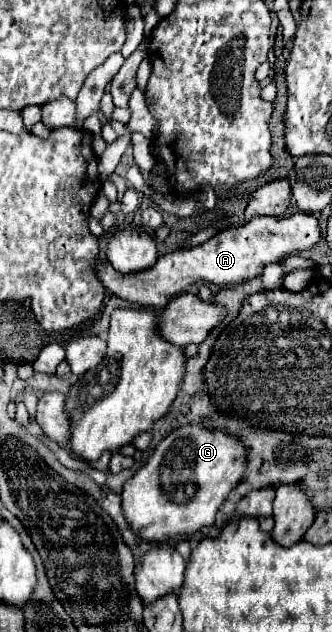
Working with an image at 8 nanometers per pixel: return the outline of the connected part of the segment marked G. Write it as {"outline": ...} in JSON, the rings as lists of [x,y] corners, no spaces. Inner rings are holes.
{"outline":[[[187,424],[173,430],[165,436],[149,460],[135,472],[135,476],[125,484],[123,490],[123,512],[129,526],[135,532],[141,532],[147,540],[159,542],[171,534],[193,534],[203,526],[215,524],[215,514],[225,502],[227,494],[243,482],[243,472],[247,466],[247,450],[245,444],[221,430],[209,430],[199,424]],[[175,466],[191,466],[193,480],[197,482],[197,490],[191,500],[179,504],[173,498],[173,480],[169,474],[163,472],[165,468],[175,470]]]}

